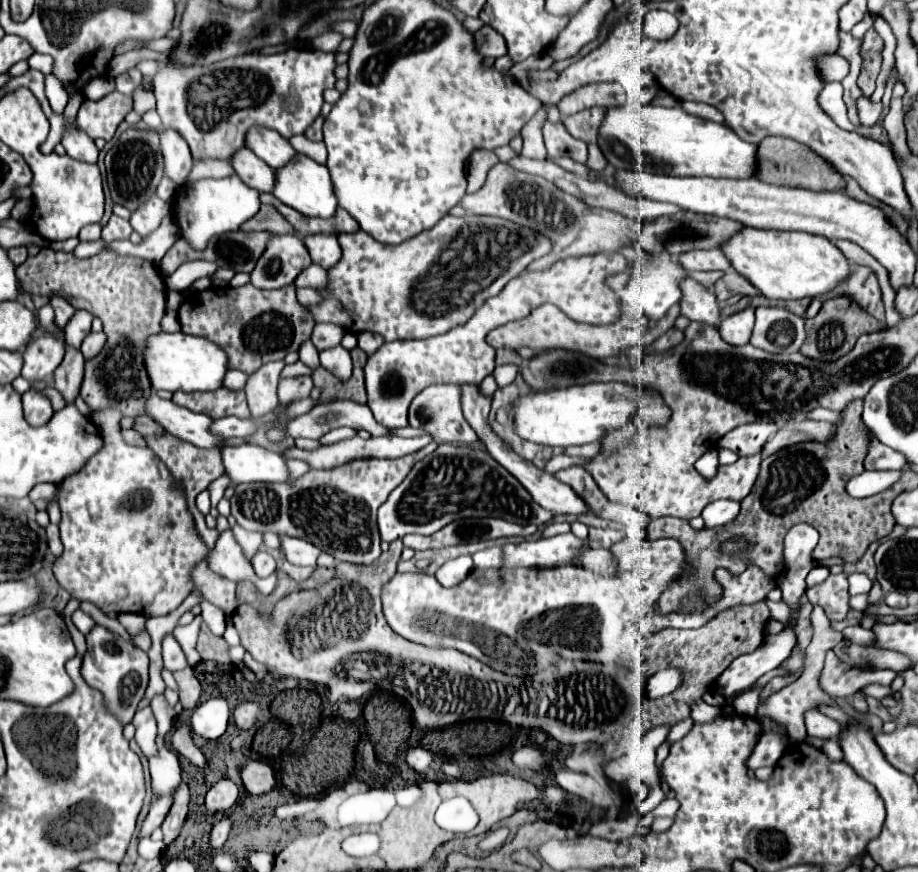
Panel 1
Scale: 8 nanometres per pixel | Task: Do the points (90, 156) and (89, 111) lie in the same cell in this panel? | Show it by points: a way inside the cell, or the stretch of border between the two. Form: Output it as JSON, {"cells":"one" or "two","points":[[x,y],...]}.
{"cells":"two","points":[[71,127],[73,129],[84,131],[90,138],[93,138],[95,141]]}

